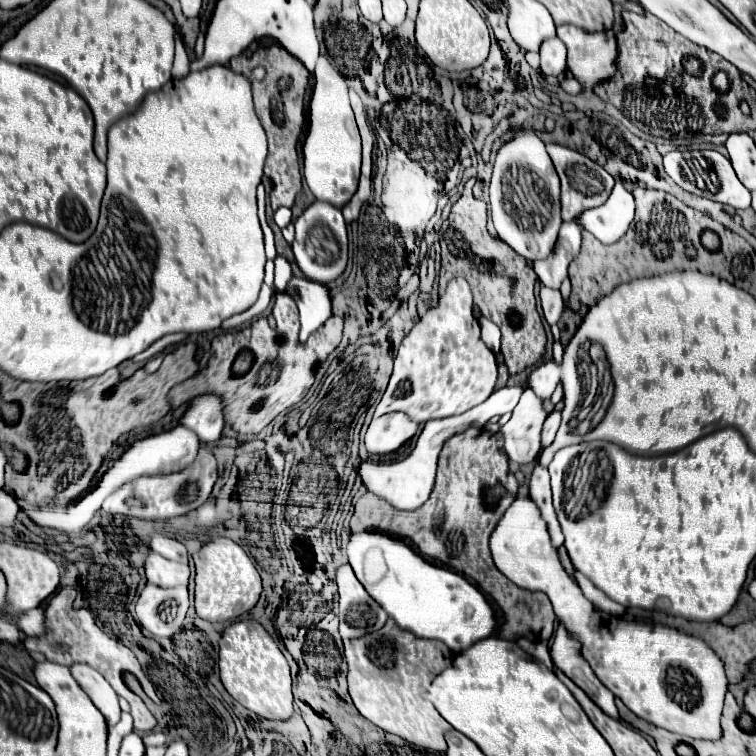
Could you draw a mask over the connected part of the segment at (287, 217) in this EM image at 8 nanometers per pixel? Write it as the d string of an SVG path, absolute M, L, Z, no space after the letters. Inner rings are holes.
M280 207L274 212L274 221L282 229L292 222L293 213L290 208Z

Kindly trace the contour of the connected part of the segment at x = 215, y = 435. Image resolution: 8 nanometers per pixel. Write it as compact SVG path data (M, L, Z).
M201 395L191 401L189 411L183 415L181 423L193 429L203 443L215 443L221 437L223 421L223 407L217 395Z

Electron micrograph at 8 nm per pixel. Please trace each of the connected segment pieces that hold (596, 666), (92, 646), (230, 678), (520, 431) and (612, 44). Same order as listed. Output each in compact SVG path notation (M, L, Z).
M517 497L509 509L503 513L499 519L497 527L493 529L489 537L489 549L493 563L497 569L515 585L527 591L543 591L555 609L557 619L565 625L565 629L581 643L581 655L583 659L591 665L595 671L597 679L609 687L609 691L619 697L637 717L663 727L671 733L687 735L693 739L709 739L717 741L721 739L721 711L723 711L723 699L727 693L729 679L725 675L723 661L719 655L701 639L693 635L679 633L677 629L665 627L665 625L655 625L655 623L625 623L617 619L611 613L601 611L595 607L579 589L575 579L565 571L561 565L557 549L551 545L547 525L537 509L537 505L529 497Z
M63 587L63 589L59 589L59 591L51 597L49 609L47 609L47 613L45 613L45 615L47 615L49 633L47 633L45 637L41 637L41 639L29 639L29 643L25 643L25 647L27 647L29 651L41 651L41 653L45 653L47 659L57 661L57 649L55 649L53 645L55 645L55 643L65 645L67 649L65 649L65 653L59 653L59 661L61 661L63 665L87 663L87 665L95 667L95 669L109 681L109 685L115 689L115 693L121 695L121 697L125 697L125 699L129 701L129 705L131 705L131 715L133 715L133 719L135 719L135 731L151 731L151 729L157 725L157 719L155 719L153 713L147 709L147 705L143 703L143 699L141 699L139 695L135 695L135 693L123 683L123 675L121 675L121 673L125 673L125 671L135 673L137 679L141 681L143 689L149 691L151 697L153 697L153 691L151 691L153 685L151 685L151 681L149 681L147 675L143 673L143 669L141 669L135 653L133 653L131 649L127 649L117 637L107 635L103 629L99 629L97 623L95 623L95 619L93 619L93 613L91 613L89 609L73 609L75 595L77 595L77 593L75 593L73 587Z
M243 619L223 631L219 639L219 669L229 695L249 711L265 719L289 719L293 715L289 663L261 623Z
M527 389L521 395L519 403L515 405L515 409L511 413L511 419L501 427L501 433L503 433L503 439L505 439L505 451L507 451L511 461L531 463L539 457L539 453L541 453L541 427L543 427L545 417L547 417L547 413L543 411L543 401L537 395L533 395L531 389Z
M575 25L557 27L557 37L567 47L567 71L579 81L583 91L593 91L601 81L609 81L617 69L617 39L615 33L587 33Z

